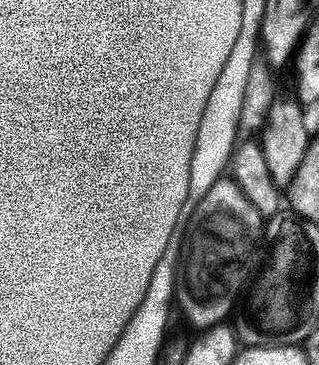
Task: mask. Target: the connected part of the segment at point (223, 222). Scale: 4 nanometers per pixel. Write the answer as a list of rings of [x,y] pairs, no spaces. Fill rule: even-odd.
[[[233,180],[215,182],[199,202],[185,226],[185,257],[181,262],[181,289],[177,294],[178,305],[179,302],[183,305],[183,314],[195,332],[224,325],[227,317],[237,310],[252,273],[251,257],[259,246],[263,226],[265,219],[249,204],[243,189]]]

